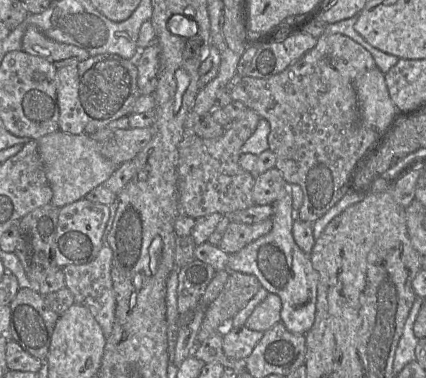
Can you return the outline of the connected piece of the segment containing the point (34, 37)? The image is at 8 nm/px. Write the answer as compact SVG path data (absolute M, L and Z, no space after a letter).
M33 25L27 26L22 37L21 47L21 50L26 53L44 58L58 69L84 61L91 56L85 49L48 38Z

